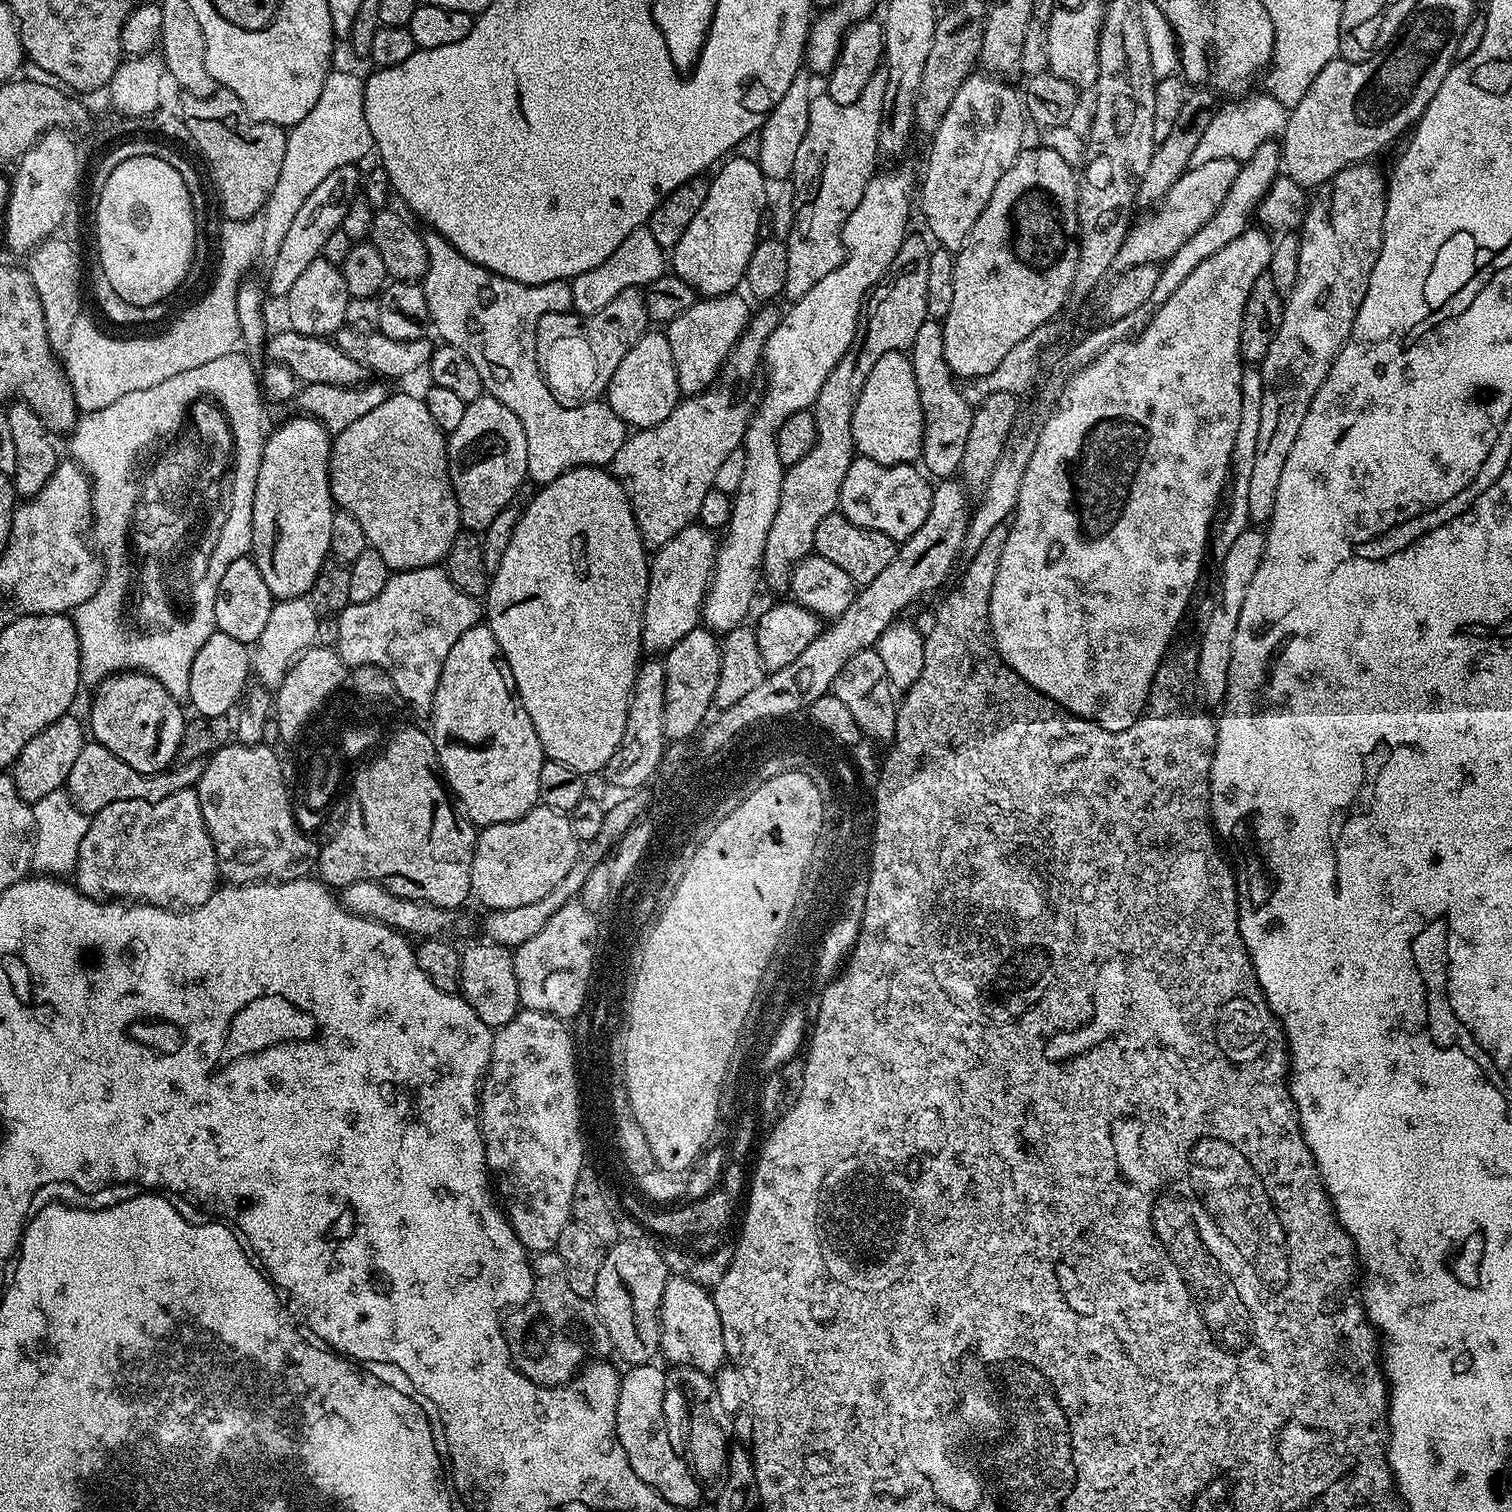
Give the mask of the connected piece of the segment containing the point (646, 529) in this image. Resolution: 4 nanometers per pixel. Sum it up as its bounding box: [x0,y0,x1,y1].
[610,306,781,549]

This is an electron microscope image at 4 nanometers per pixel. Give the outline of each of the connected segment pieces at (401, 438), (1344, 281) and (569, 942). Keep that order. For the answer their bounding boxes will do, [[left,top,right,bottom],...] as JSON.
[[328,394,462,572],[1247,162,1386,526],[514,902,600,1022]]

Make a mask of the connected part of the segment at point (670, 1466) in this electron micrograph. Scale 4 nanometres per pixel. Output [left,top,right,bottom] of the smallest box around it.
[616,1363,701,1510]

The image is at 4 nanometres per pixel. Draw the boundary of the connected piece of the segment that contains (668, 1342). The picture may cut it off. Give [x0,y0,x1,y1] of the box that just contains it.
[660,1275,725,1374]

